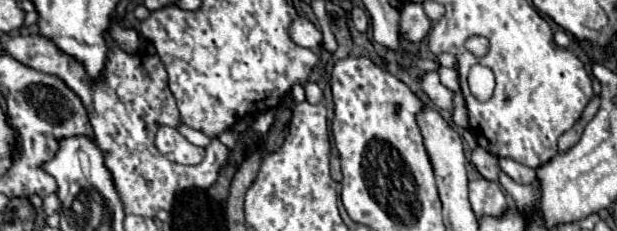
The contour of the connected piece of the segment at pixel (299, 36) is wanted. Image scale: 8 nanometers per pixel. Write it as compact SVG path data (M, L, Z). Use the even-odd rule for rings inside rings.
M297 17L291 25L289 25L289 37L301 45L307 47L311 51L315 51L321 45L321 31L305 17Z

